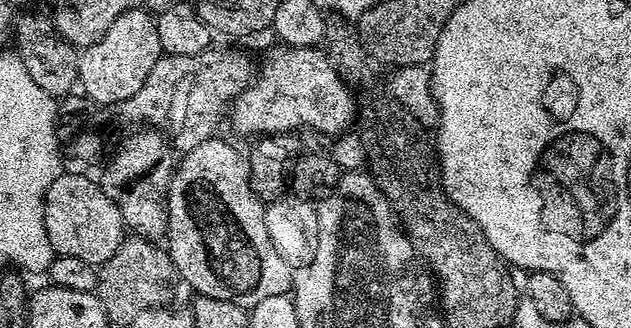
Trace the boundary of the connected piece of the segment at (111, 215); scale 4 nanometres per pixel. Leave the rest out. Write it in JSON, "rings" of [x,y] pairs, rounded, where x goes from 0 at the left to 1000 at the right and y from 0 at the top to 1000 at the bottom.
{"rings":[[[98,527],[89,543],[70,604],[70,671],[73,723],[79,723],[89,777],[124,784],[124,796],[147,808],[174,796],[190,738],[200,726],[197,665],[182,604],[133,534]]]}

